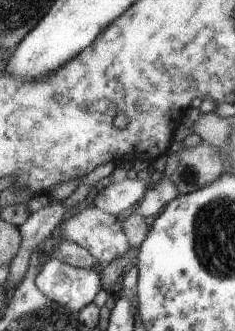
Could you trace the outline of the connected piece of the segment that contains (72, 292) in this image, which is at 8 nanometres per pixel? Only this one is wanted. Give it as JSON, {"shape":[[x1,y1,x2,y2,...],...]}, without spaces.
{"shape":[[50,257,36,277,36,287,48,297,76,315,93,302,103,288,100,273,77,268]]}

